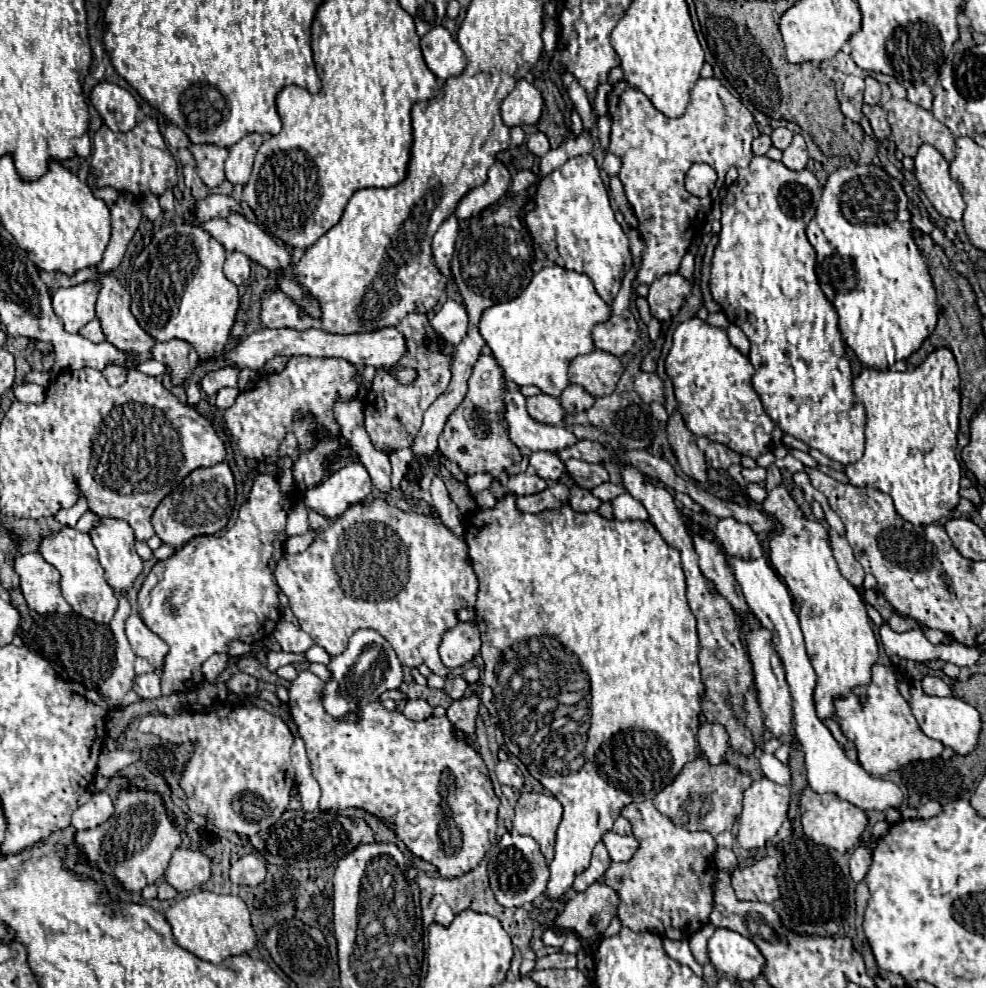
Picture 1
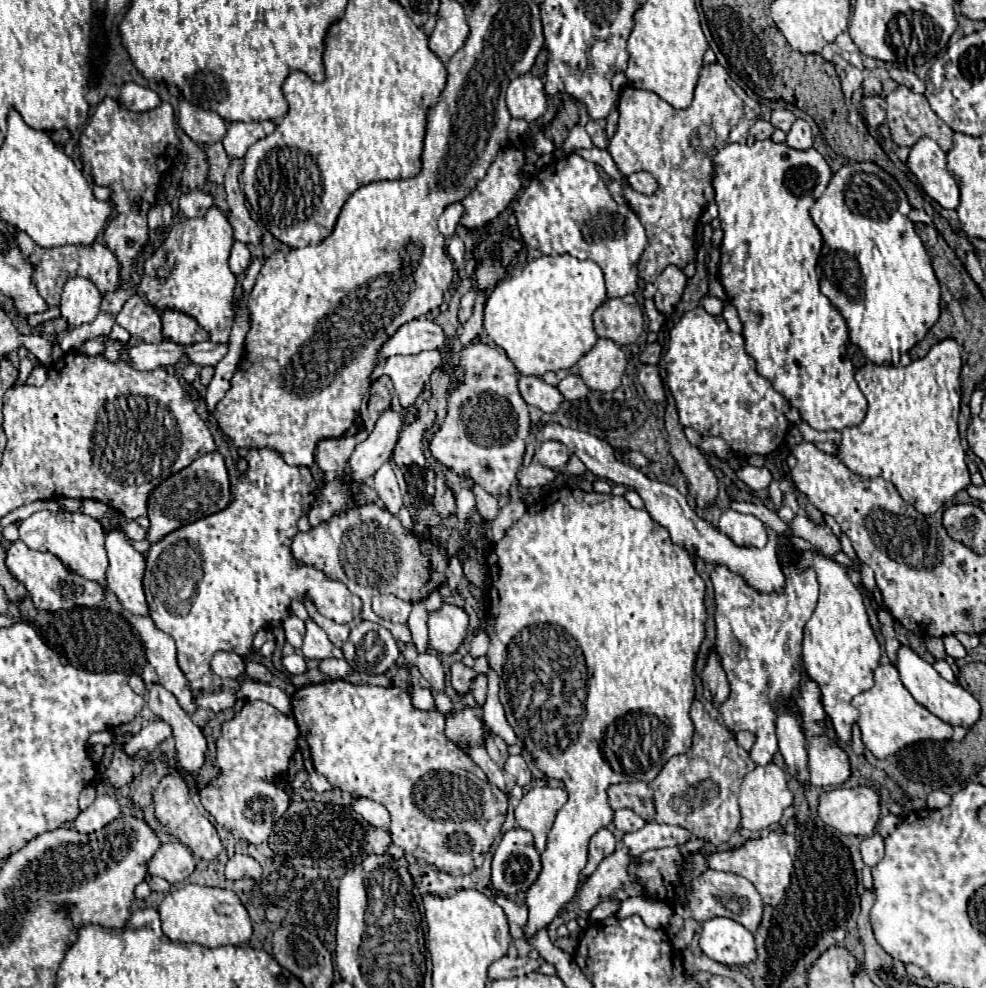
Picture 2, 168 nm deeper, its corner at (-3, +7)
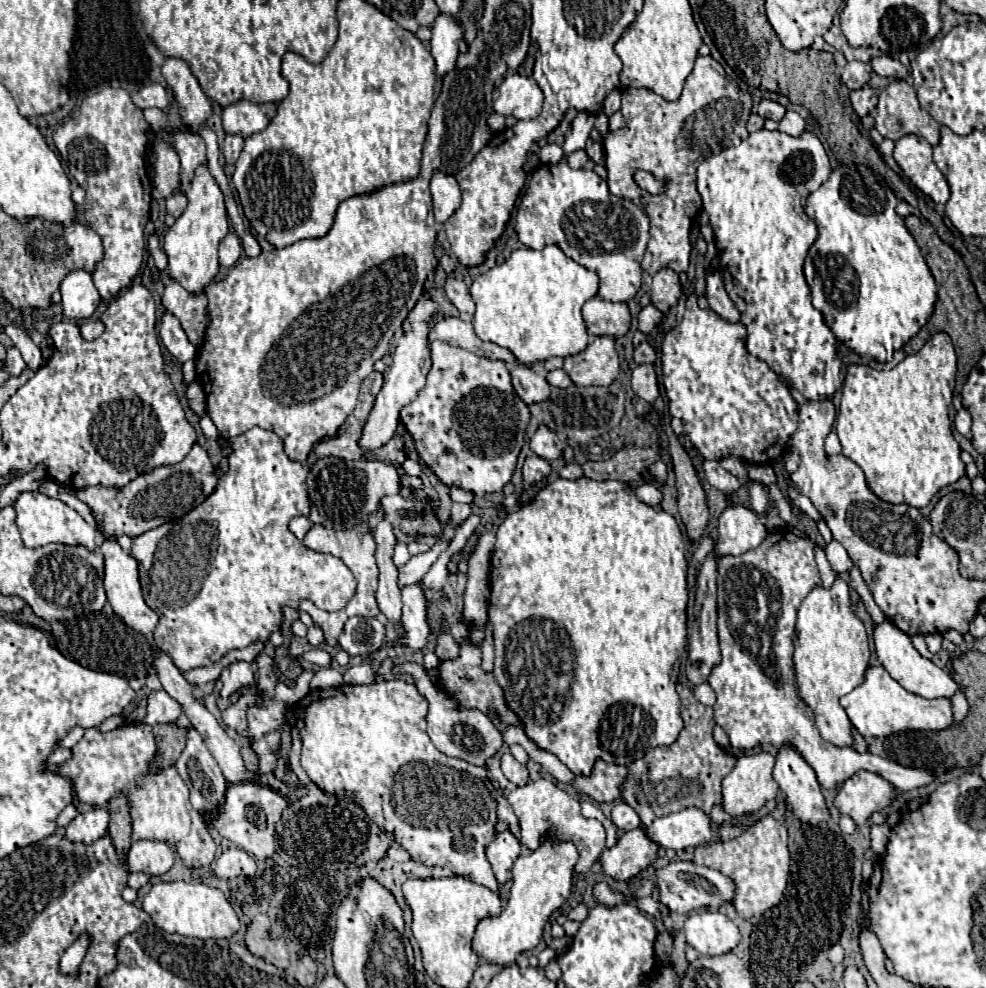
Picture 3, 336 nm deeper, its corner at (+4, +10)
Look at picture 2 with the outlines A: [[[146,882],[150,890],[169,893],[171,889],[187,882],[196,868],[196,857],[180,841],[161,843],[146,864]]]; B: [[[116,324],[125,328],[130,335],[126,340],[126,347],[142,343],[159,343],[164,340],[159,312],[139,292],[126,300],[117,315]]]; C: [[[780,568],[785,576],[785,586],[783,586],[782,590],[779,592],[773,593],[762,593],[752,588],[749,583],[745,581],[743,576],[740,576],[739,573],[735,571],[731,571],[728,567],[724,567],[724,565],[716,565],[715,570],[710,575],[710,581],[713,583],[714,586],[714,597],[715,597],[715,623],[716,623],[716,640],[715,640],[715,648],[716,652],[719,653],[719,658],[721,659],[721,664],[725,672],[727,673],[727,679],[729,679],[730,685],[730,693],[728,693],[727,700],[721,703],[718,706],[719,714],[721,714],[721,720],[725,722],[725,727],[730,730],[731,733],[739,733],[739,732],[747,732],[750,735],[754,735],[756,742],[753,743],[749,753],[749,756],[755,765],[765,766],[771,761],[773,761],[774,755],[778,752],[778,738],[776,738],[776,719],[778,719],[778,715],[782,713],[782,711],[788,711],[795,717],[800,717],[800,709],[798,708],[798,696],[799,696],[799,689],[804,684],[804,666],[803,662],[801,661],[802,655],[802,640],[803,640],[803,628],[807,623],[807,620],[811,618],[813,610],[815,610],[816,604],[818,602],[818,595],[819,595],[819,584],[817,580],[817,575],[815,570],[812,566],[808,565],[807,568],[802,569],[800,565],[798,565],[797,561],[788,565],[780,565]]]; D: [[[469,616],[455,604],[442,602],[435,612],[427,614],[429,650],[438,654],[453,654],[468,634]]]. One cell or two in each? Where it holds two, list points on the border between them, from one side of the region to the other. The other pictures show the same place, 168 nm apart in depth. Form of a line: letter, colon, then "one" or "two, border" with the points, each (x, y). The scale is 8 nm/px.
A: two, border (148, 877), (151, 875), (163, 877), (173, 886)
B: one
C: one
D: one

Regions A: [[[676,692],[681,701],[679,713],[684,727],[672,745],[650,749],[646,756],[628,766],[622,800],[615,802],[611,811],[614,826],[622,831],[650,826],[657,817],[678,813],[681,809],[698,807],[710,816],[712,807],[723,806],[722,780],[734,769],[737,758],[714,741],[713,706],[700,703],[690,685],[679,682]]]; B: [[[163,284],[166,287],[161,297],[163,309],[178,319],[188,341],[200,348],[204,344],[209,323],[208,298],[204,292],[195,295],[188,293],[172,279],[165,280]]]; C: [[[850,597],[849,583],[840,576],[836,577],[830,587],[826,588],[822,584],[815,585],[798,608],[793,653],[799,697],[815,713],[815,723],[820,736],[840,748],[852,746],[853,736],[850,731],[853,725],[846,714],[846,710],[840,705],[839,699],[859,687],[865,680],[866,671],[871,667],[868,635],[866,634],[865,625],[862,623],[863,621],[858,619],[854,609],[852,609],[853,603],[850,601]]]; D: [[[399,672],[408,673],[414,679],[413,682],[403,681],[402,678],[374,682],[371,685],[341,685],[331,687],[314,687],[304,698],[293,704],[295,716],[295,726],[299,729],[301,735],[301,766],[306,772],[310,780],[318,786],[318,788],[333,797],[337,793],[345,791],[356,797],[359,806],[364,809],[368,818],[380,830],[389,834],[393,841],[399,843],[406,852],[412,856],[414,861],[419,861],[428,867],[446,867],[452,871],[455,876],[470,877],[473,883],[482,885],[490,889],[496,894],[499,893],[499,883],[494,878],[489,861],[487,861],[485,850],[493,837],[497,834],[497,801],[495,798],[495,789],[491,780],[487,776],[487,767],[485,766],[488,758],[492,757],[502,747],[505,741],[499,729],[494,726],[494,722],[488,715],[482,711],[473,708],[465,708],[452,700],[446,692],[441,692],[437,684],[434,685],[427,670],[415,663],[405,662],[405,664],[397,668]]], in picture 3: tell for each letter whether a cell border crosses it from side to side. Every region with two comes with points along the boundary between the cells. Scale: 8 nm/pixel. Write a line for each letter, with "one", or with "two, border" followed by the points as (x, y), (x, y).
A: two, border (622, 800), (638, 815), (643, 825)
B: one
C: one
D: two, border (413, 682), (426, 701), (426, 734), (431, 742), (445, 754), (484, 766)

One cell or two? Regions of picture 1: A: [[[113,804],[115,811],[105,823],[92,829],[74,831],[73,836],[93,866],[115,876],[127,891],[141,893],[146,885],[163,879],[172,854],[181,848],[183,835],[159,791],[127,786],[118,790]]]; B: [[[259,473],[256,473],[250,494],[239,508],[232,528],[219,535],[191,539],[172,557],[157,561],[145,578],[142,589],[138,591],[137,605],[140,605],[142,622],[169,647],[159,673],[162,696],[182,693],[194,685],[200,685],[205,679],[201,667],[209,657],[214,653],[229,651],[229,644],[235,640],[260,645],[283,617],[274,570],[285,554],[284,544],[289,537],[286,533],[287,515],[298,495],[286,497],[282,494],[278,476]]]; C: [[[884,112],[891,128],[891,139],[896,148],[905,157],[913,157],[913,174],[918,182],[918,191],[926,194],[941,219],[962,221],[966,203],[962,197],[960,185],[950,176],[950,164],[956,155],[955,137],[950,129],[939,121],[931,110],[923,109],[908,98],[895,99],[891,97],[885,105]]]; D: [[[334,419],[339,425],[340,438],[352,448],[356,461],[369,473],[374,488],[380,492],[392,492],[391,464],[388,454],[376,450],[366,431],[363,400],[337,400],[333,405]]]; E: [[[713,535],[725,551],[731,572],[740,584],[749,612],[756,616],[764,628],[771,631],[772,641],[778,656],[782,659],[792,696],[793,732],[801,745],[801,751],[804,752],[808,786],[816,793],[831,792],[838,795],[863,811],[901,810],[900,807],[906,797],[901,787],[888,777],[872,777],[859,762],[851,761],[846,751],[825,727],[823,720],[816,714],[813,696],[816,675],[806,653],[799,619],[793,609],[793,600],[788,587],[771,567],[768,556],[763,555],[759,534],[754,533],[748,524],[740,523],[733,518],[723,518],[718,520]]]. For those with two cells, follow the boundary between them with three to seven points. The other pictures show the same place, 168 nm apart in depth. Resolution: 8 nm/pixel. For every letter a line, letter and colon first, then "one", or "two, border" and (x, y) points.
A: one
B: one
C: two, border (913, 158), (917, 153), (917, 149), (922, 144), (927, 143), (931, 144), (949, 161)
D: one
E: two, border (726, 555), (730, 554), (744, 559), (757, 558), (763, 555)

